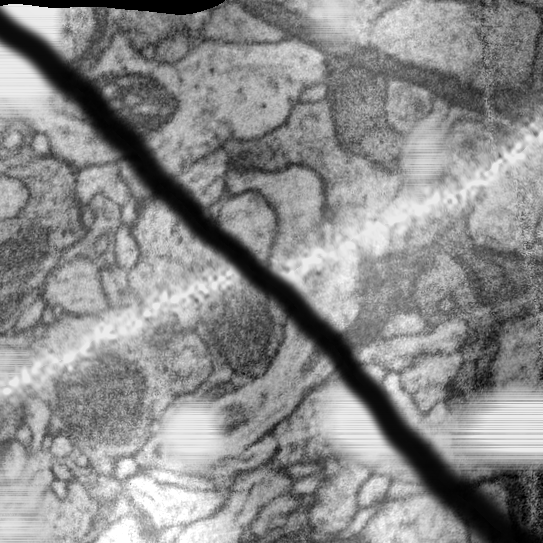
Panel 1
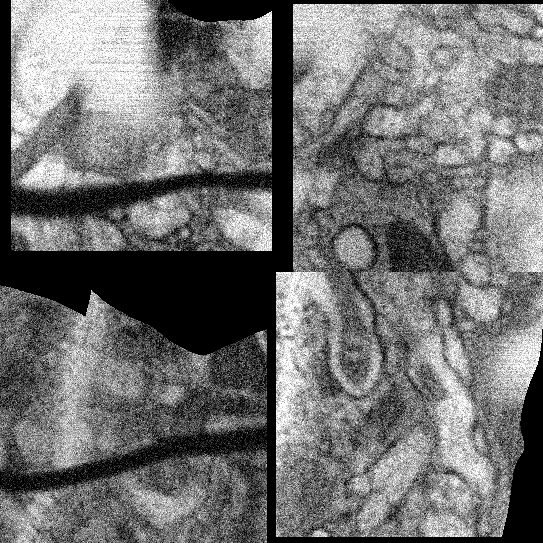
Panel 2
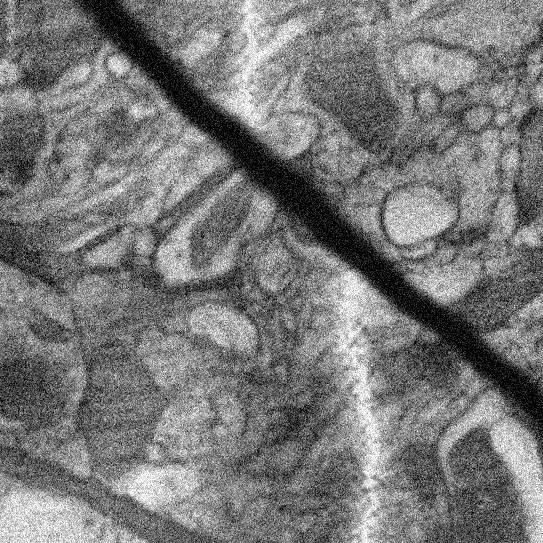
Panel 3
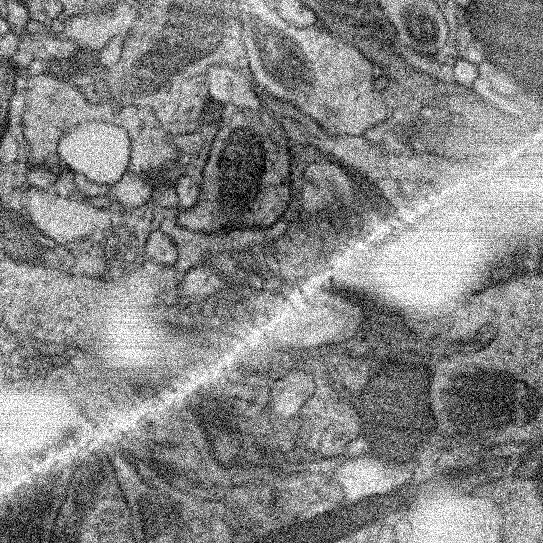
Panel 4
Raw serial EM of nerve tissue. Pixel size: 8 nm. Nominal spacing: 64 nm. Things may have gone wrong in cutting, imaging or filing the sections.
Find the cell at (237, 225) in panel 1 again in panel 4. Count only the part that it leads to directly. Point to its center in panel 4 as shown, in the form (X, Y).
(321, 317)

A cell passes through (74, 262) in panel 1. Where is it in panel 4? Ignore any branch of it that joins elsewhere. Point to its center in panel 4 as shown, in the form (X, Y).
(59, 213)

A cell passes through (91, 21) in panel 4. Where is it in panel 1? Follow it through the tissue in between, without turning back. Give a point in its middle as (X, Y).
(163, 504)

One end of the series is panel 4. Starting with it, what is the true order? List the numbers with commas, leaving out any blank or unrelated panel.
4, 3, 2, 1

